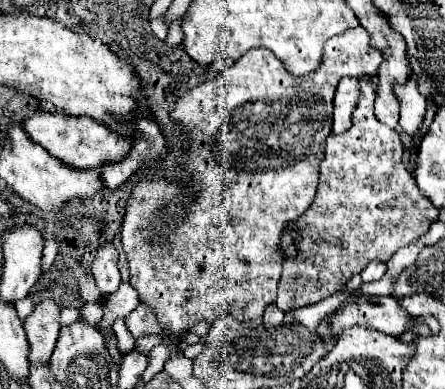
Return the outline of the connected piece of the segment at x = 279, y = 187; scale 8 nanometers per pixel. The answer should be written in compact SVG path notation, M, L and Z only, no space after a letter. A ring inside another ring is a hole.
M358 26L354 30L346 30L344 34L330 38L324 46L322 66L314 74L306 74L306 78L294 78L282 66L282 62L278 62L278 58L274 58L274 54L270 54L270 50L258 48L258 50L246 52L228 70L224 70L222 74L216 74L212 80L188 90L182 98L178 98L174 110L170 112L170 118L182 128L184 136L190 138L190 142L184 142L182 158L178 162L184 176L180 176L176 182L172 182L172 180L168 180L168 176L160 176L160 174L150 174L150 178L140 178L134 184L132 194L126 202L126 216L124 216L124 222L120 228L122 246L124 246L124 252L128 258L128 266L130 266L130 284L132 284L132 288L136 288L140 302L146 302L150 308L154 308L158 322L164 330L170 330L174 334L182 334L182 332L188 332L200 320L214 322L220 314L230 314L236 320L254 320L254 318L260 318L264 314L264 308L276 300L276 284L278 284L280 274L282 274L282 256L284 256L280 250L282 230L290 220L300 218L314 202L314 194L316 194L316 186L318 186L318 166L322 162L326 138L332 132L334 90L344 76L364 78L364 76L374 74L380 64L382 64L382 52L372 46L370 32L366 32L362 26ZM164 208L170 208L170 214L174 220L172 220L172 224L166 224L164 234L158 236L158 240L156 240L154 236L158 232L158 222L164 222L164 216L160 214L160 210L164 210Z

